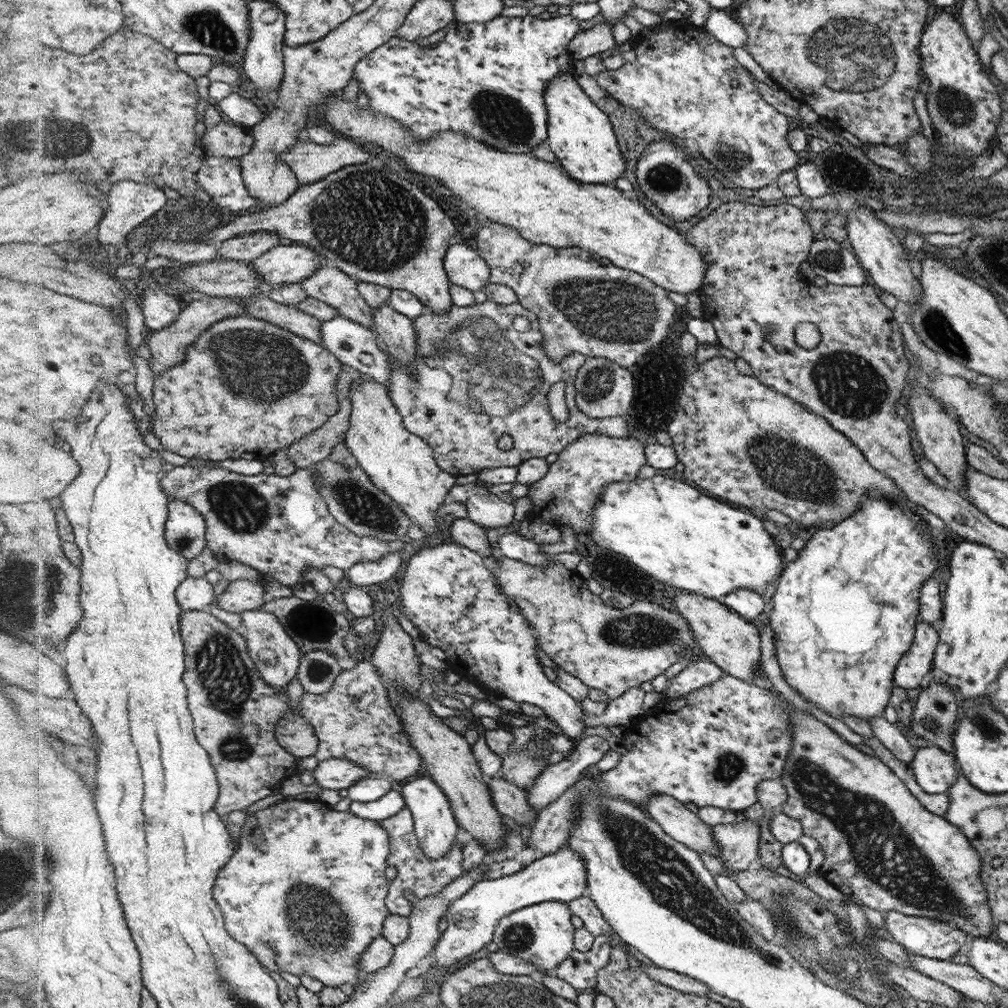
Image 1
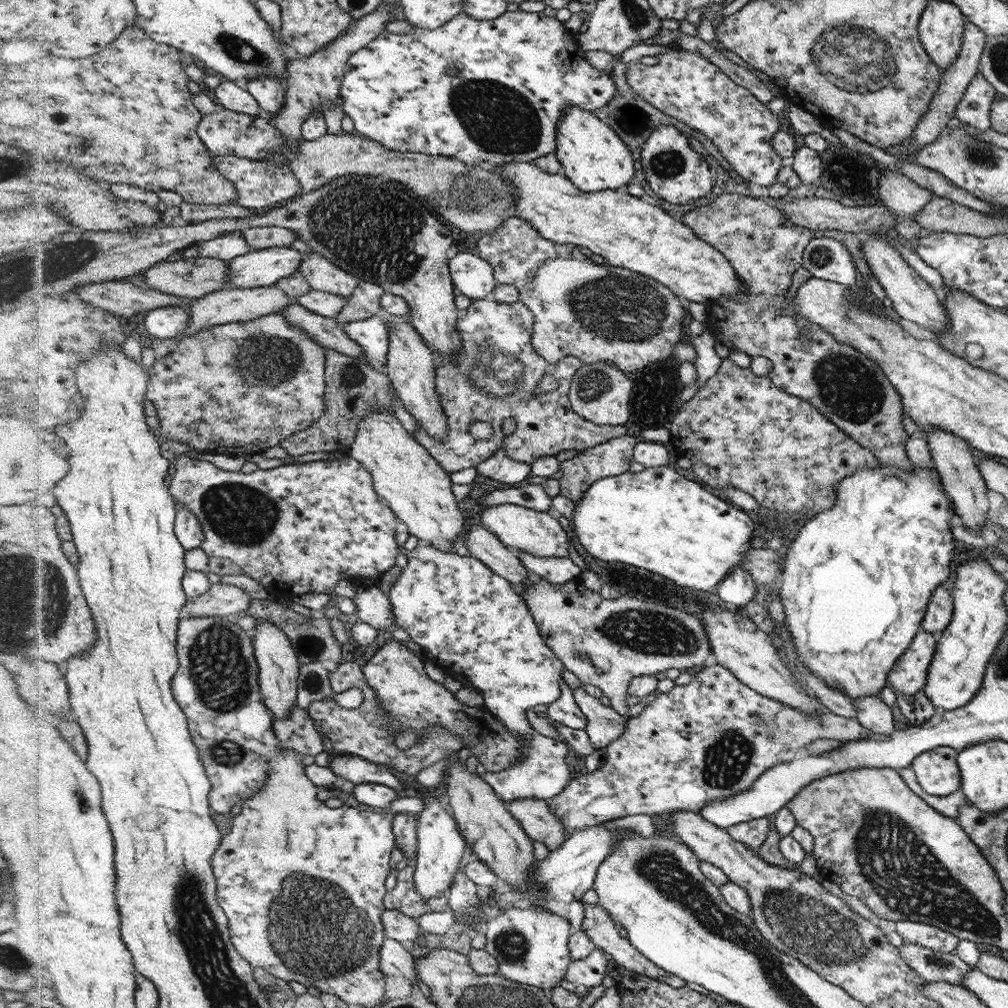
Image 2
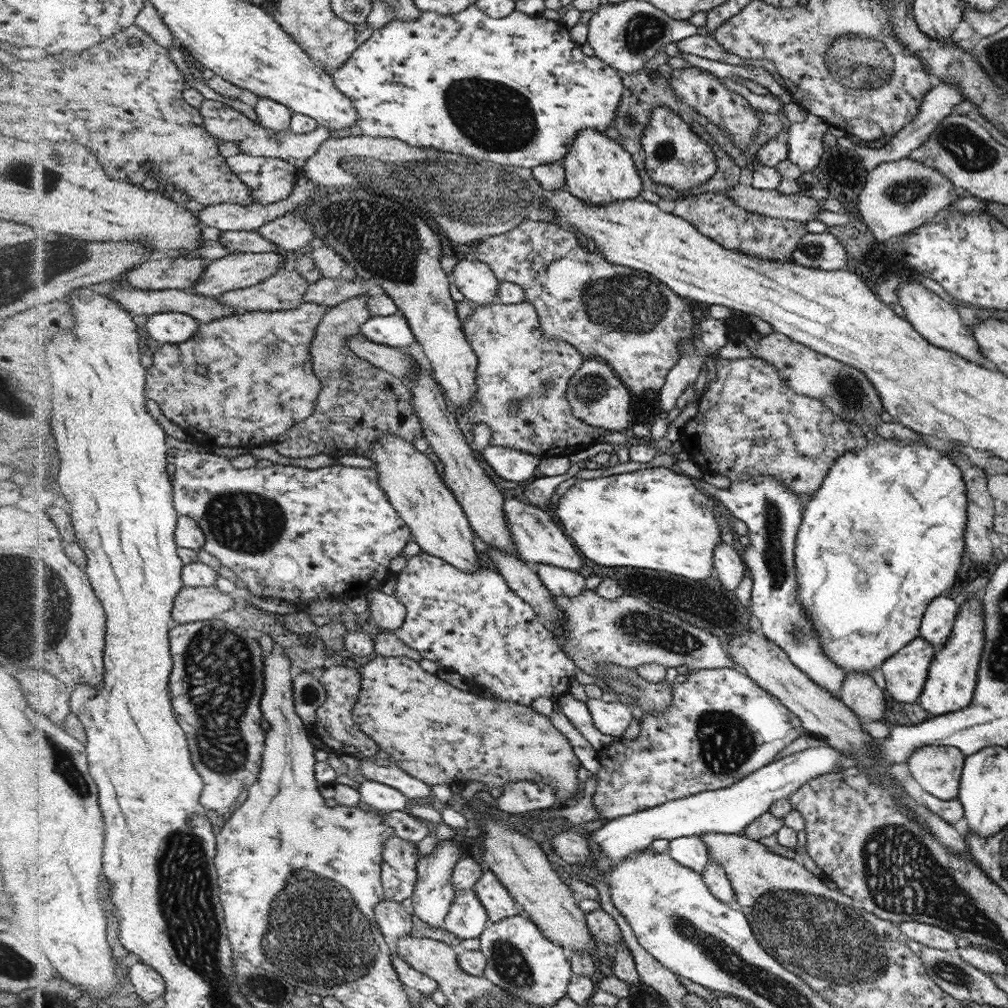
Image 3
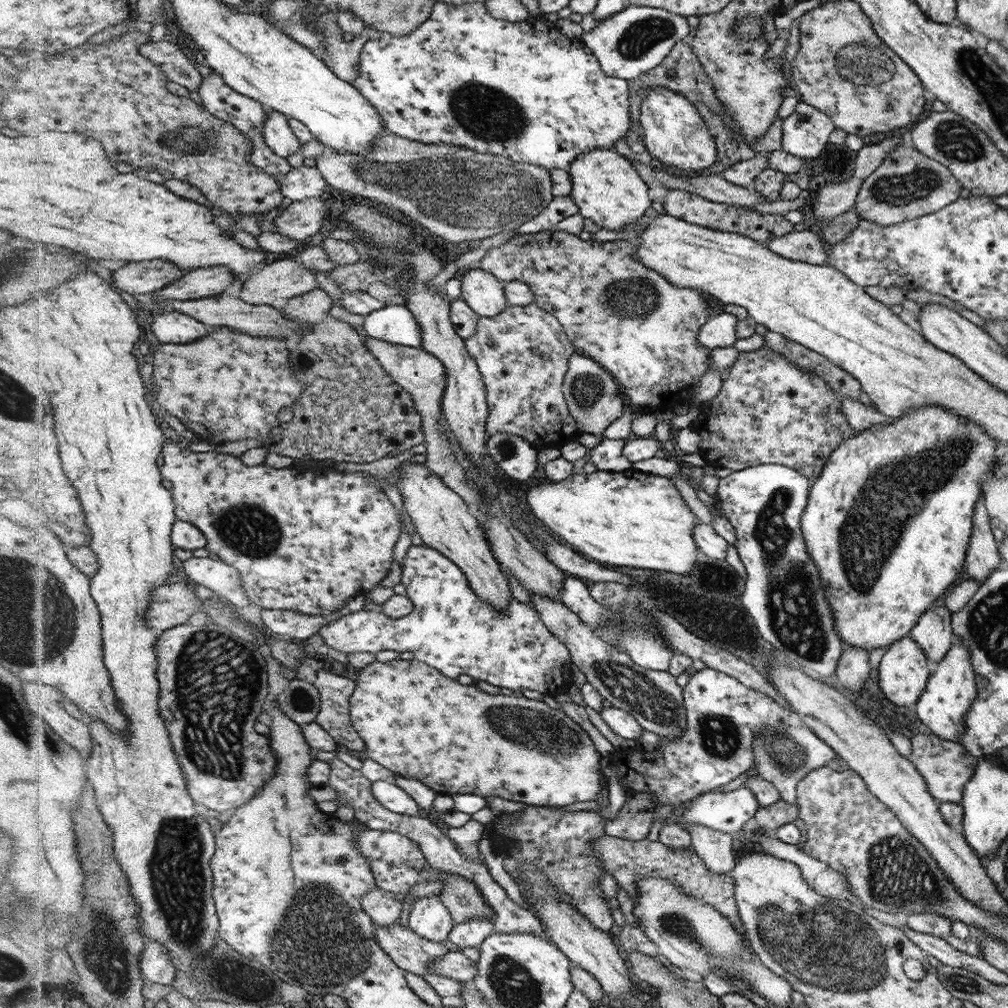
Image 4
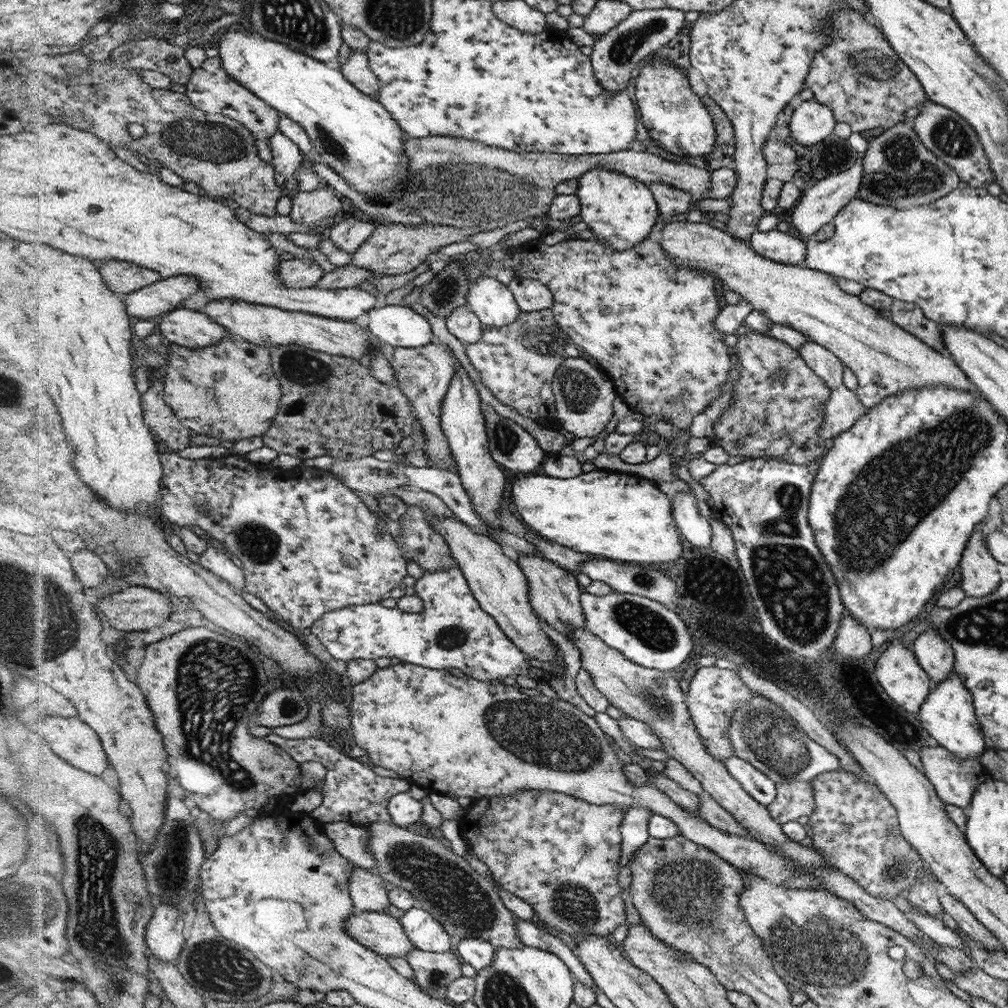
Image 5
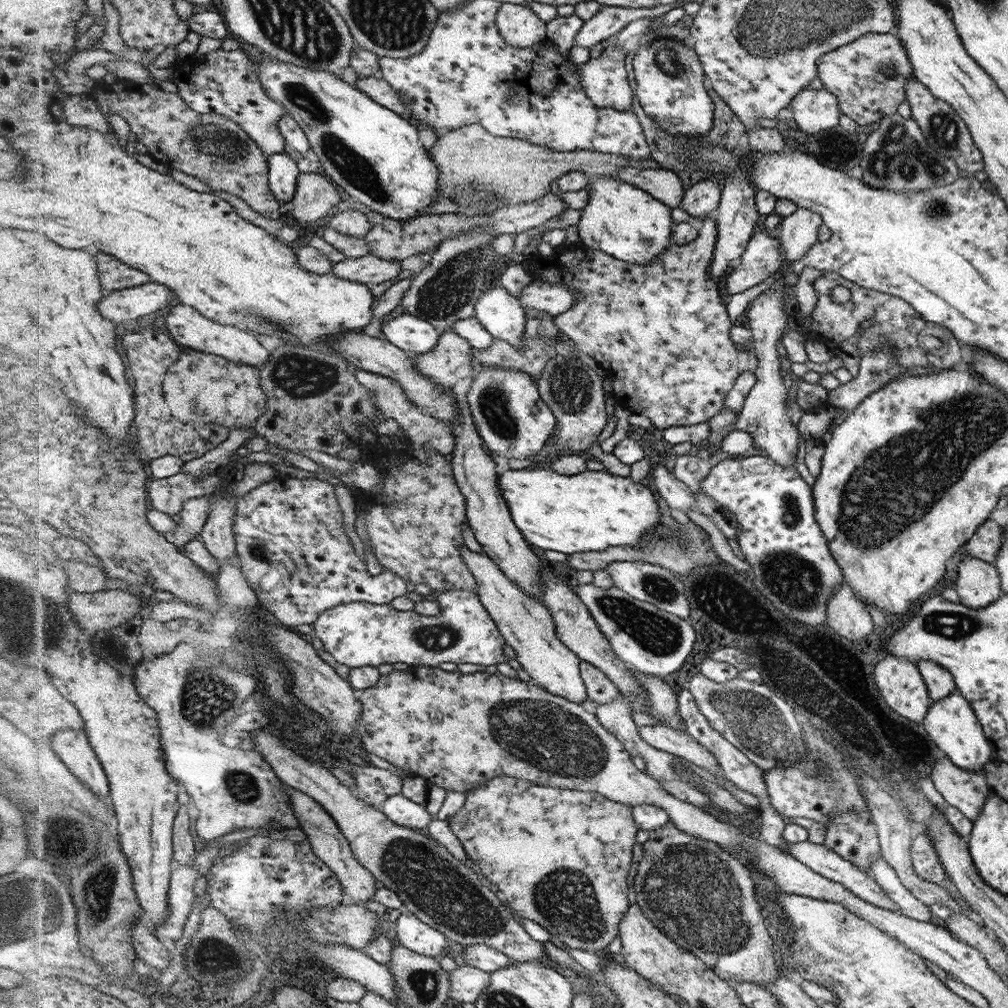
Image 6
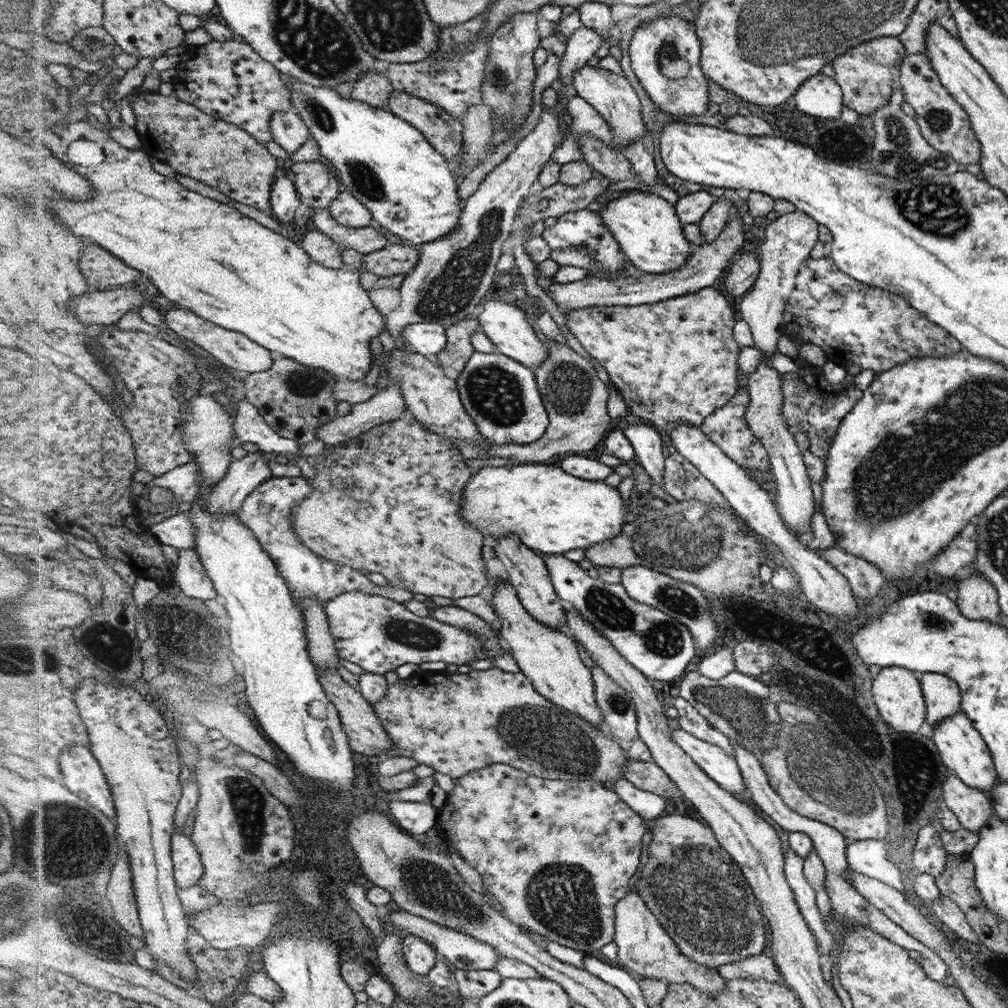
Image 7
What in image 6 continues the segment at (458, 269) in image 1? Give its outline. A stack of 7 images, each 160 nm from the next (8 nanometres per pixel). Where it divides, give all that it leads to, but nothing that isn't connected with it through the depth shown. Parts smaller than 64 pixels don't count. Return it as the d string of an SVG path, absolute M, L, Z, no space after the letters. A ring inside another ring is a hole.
M504 287L484 290L475 304L475 317L495 339L505 340L517 349L524 342L524 308Z

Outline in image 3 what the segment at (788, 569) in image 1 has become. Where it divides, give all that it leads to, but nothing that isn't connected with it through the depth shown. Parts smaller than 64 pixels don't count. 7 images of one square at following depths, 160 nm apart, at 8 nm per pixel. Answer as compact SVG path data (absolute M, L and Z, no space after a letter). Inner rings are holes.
M884 439L880 444L870 444L866 449L850 451L838 459L826 474L821 489L812 496L806 506L800 528L797 530L796 573L800 585L801 606L812 618L813 626L820 634L821 646L825 654L833 659L845 672L868 672L880 669L885 661L900 652L921 633L921 620L926 609L936 596L942 596L944 590L954 584L958 568L962 564L964 552L964 528L968 520L968 488L962 470L951 460L950 452L939 452L930 448L922 439L916 443Z

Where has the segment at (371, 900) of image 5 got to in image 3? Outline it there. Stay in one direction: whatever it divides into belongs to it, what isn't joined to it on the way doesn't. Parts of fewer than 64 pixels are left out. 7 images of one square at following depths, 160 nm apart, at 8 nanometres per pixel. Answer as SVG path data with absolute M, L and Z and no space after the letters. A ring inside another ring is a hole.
M385 901L376 907L376 920L386 940L394 942L411 935L412 920L401 903Z

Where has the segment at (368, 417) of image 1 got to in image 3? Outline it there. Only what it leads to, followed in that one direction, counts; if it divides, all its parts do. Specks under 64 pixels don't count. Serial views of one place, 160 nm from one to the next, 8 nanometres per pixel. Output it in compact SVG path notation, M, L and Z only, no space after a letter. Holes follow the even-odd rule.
M386 434L366 457L377 464L375 469L381 476L381 487L413 531L414 540L424 553L436 555L466 572L481 569L478 568L478 554L472 544L474 534L468 524L469 517L464 516L460 500L454 498L454 494L444 486L434 462L426 456L426 452L418 452L405 439Z

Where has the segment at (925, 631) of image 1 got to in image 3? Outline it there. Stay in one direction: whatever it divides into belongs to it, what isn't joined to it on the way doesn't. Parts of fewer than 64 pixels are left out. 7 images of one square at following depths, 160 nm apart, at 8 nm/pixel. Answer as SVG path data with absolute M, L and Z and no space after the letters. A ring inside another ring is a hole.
M918 636L881 666L888 694L898 702L920 701L934 658L932 643Z

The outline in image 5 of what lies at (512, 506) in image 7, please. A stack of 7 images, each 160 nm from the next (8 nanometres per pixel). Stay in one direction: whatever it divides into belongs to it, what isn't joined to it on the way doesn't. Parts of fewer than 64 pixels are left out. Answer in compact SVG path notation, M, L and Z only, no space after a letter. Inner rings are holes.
M594 468L591 472L583 472L580 476L575 478L553 478L550 475L520 475L518 478L513 478L512 488L510 490L510 497L513 499L514 506L520 514L520 520L523 524L534 531L539 537L552 540L553 543L562 544L562 546L569 547L571 550L580 552L581 554L590 554L597 559L609 559L612 561L620 561L622 563L632 563L640 565L649 564L668 564L668 562L676 562L684 550L680 536L678 536L678 528L676 528L676 519L672 518L673 500L670 500L666 494L663 494L654 483L646 478L639 478L630 474L625 475L622 472L603 471L602 469Z

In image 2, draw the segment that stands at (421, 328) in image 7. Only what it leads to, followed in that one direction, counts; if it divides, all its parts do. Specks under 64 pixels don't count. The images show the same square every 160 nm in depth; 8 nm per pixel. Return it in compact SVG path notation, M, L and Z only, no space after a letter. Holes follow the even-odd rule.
M374 315L356 322L343 322L342 330L363 348L366 362L374 369L385 372L388 361L390 326Z

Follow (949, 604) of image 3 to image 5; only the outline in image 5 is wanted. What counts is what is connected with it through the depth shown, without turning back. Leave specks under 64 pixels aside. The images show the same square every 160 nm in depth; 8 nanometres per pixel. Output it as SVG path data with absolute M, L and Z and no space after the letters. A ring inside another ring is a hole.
M934 627L918 634L910 648L913 649L921 665L929 673L929 677L935 680L936 684L951 677L950 673L955 668L953 665L955 661L953 646Z

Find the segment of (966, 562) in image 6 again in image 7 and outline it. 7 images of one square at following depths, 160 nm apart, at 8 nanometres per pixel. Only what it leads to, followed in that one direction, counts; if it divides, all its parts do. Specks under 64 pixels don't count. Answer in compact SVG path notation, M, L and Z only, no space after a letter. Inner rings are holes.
M966 570L957 578L956 603L966 618L1002 622L1000 599L993 583L978 571Z

